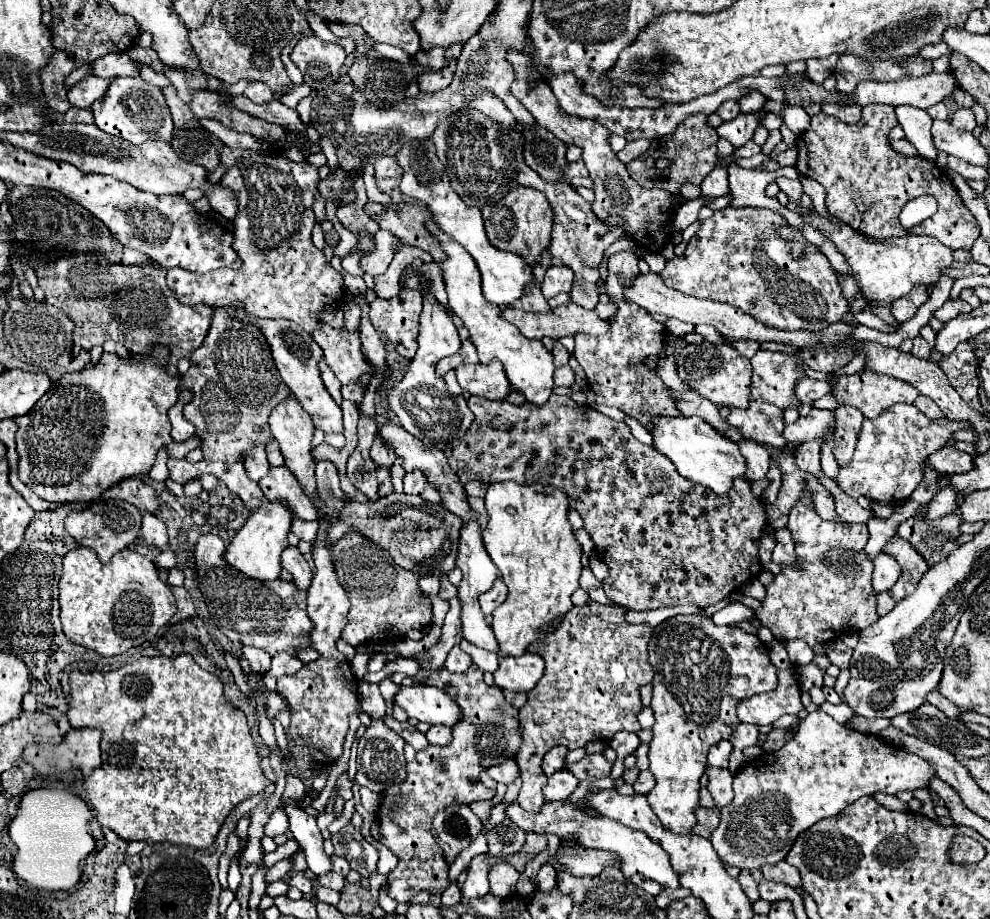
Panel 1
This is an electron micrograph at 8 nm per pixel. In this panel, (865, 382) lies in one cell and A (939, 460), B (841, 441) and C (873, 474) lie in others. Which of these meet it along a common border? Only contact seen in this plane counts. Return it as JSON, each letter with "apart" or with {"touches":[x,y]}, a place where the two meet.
{"A":"apart","B":{"touches":[854,407]},"C":{"touches":[888,409]}}

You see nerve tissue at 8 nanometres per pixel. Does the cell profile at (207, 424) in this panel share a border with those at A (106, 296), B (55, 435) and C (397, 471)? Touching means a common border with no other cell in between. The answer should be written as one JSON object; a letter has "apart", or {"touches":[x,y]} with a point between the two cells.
{"A":{"touches":[205,335]},"B":{"touches":[178,384]},"C":"apart"}

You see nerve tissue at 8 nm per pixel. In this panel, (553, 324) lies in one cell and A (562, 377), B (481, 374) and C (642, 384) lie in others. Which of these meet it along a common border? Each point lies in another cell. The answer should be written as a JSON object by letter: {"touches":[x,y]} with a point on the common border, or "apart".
{"A":"apart","B":"apart","C":{"touches":[594,335]}}

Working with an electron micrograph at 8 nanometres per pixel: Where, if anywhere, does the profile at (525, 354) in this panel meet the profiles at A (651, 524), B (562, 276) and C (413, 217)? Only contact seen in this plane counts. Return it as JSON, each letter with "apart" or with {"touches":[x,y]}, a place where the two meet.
{"A":{"touches":[540,405]},"B":"apart","C":{"touches":[439,240]}}

